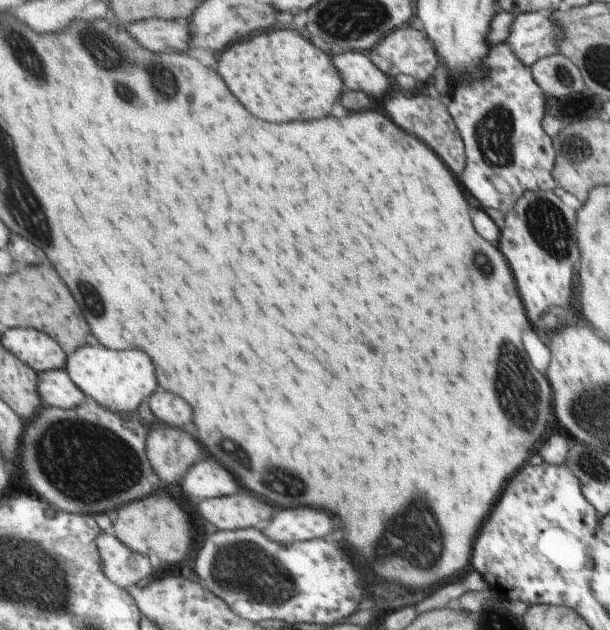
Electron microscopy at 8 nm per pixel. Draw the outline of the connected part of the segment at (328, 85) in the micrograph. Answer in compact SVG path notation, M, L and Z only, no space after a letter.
M275 27L237 41L218 55L219 70L229 88L253 114L269 122L313 120L331 114L346 84L333 56L317 48L301 32Z

